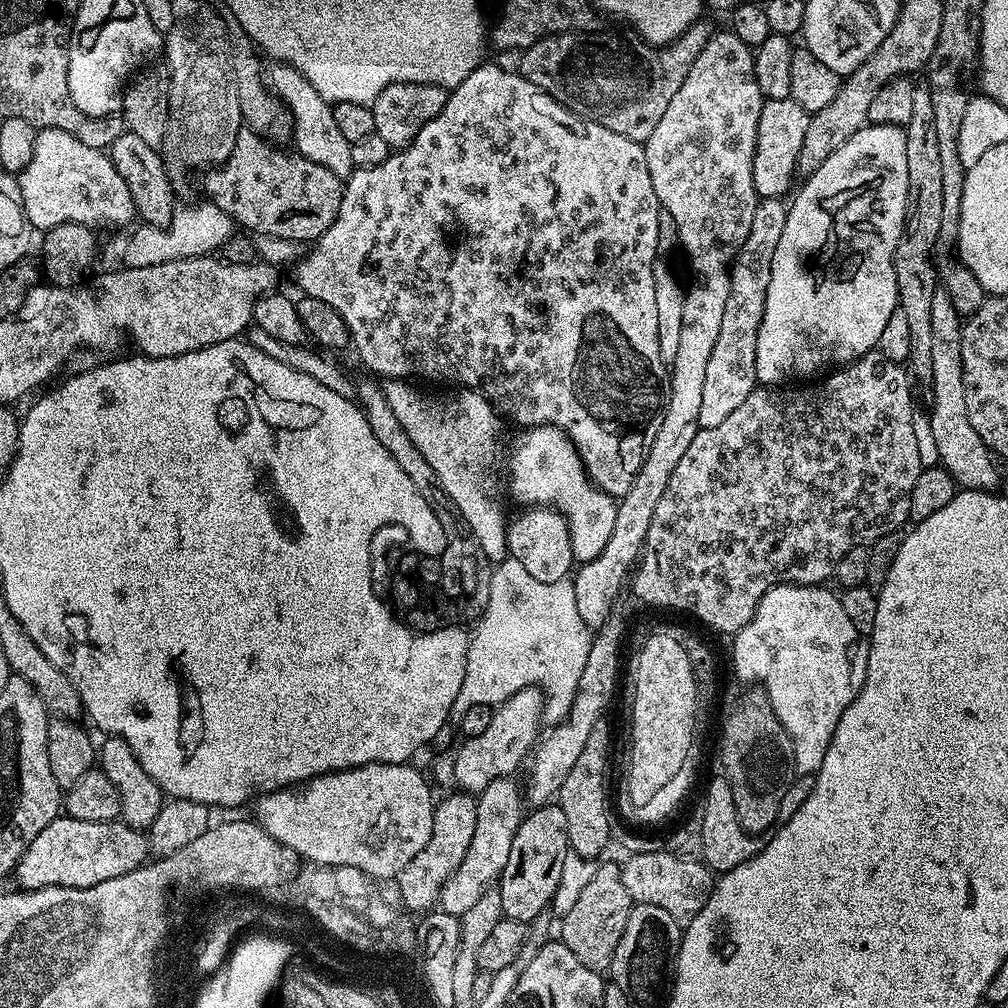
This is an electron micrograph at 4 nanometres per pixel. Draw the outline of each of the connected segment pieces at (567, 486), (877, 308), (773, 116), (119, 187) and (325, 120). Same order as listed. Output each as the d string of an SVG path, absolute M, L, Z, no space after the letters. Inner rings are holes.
M541 424L521 433L508 456L508 488L513 498L520 506L528 506L533 502L554 502L556 511L561 512L564 521L568 523L568 547L572 550L573 561L587 562L598 558L598 554L602 554L604 541L614 531L617 501L592 483L578 450L563 430L552 424Z
M865 124L858 130L858 134L846 138L846 142L842 142L842 146L838 146L838 150L834 150L834 154L830 154L830 158L826 158L826 162L822 162L822 166L818 166L818 170L814 170L803 183L804 189L788 204L786 226L782 230L778 250L774 250L770 286L766 290L766 310L762 314L762 326L758 326L756 379L764 386L780 386L785 382L804 382L815 377L812 376L815 372L823 373L833 366L852 364L858 358L869 355L879 345L882 330L885 329L886 322L890 322L890 314L894 314L894 310L898 307L894 258L898 250L898 242L904 233L904 219L910 207L905 129L898 124Z
M791 98L786 100L765 99L764 108L761 111L760 131L757 134L756 157L753 160L754 186L760 198L765 196L783 197L784 191L791 186L792 179L797 179L796 163L800 157L802 142L806 139L809 119L810 113L802 106L798 106L798 102L794 102Z
M42 128L37 131L34 158L18 174L24 212L33 229L47 230L74 222L75 224L128 224L137 219L134 202L126 182L99 148L78 142L66 130Z
M279 62L269 63L264 72L264 83L268 85L268 91L280 97L280 101L287 106L292 115L292 130L294 133L294 148L301 156L310 158L310 162L318 162L326 166L335 176L347 178L352 175L352 143L334 126L334 114L332 104L306 82L303 74L293 68L291 64L281 64Z

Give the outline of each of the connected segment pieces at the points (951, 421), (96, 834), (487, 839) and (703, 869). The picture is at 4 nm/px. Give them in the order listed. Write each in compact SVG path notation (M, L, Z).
M938 290L934 294L934 306L930 308L930 327L934 333L934 350L930 381L932 417L928 420L928 428L932 431L932 444L940 455L939 463L947 468L961 489L999 489L1000 472L996 469L994 453L984 445L978 430L974 430L972 415L968 409L970 393L966 369L962 362L962 316L956 311L954 302L944 290Z
M61 814L30 842L16 864L14 879L24 890L34 888L93 888L98 882L130 874L149 859L150 845L141 829L131 828L119 819L82 822Z
M505 778L490 782L476 796L478 818L474 818L474 836L470 838L470 846L464 854L464 860L451 874L444 879L438 893L438 904L445 912L459 917L484 895L488 884L499 881L500 872L506 866L506 858L510 858L510 842L514 842L516 827L520 825L522 811L521 793L516 790L515 779Z
M669 850L634 853L626 860L620 869L622 886L626 886L630 898L636 904L658 906L678 922L691 920L698 910L702 910L702 906L706 906L714 883L713 873L707 863L696 858L677 856Z

